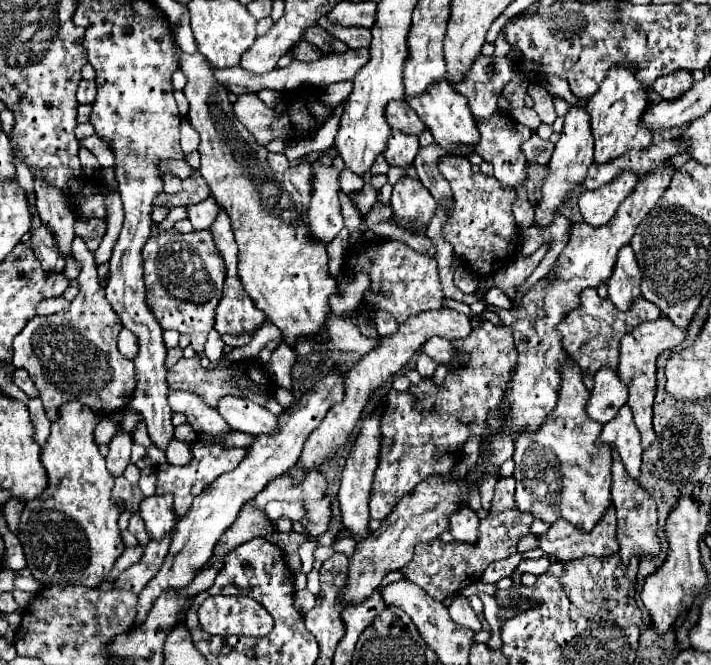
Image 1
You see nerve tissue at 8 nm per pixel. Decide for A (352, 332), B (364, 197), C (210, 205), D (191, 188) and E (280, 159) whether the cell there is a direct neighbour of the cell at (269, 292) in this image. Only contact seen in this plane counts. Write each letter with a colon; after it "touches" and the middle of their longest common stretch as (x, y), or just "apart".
A: touches (325, 326)
B: apart
C: touches (216, 201)
D: touches (204, 181)
E: touches (271, 167)

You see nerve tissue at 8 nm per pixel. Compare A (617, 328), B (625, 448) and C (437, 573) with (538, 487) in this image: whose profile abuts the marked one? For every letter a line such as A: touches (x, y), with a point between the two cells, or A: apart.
A: touches (580, 369)
B: touches (598, 438)
C: touches (515, 501)

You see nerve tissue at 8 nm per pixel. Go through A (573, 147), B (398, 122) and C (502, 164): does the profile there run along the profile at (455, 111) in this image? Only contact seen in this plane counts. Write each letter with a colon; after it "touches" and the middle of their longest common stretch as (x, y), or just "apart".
A: apart
B: touches (415, 112)
C: touches (479, 136)

